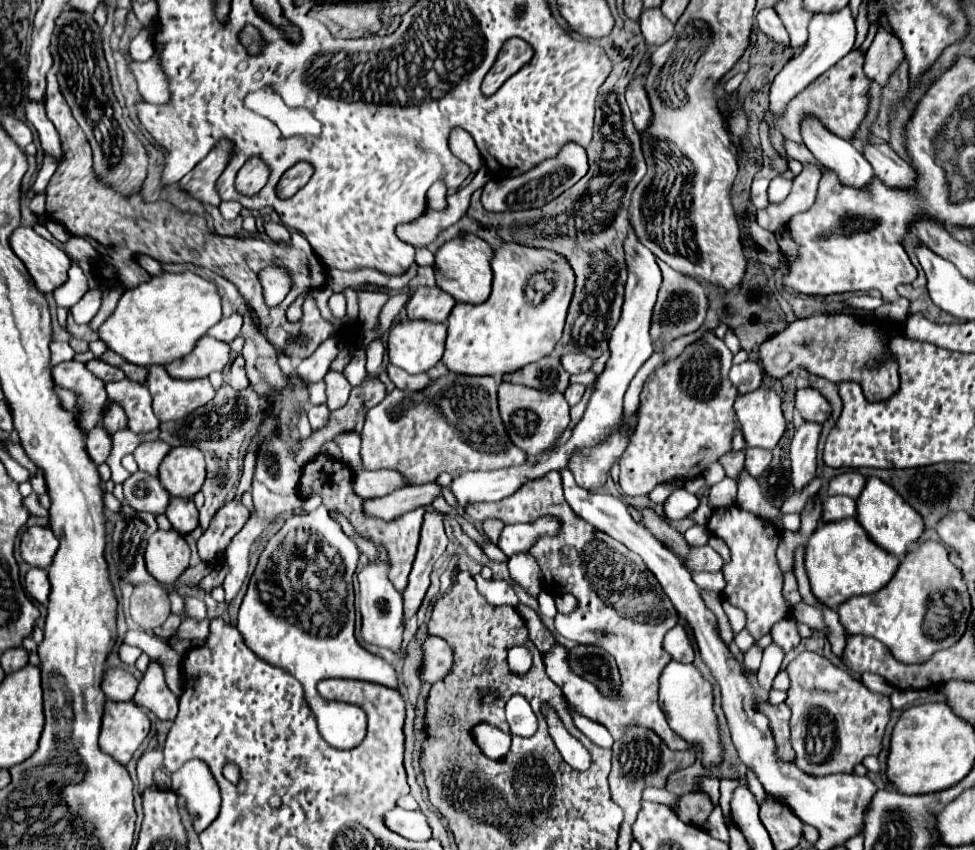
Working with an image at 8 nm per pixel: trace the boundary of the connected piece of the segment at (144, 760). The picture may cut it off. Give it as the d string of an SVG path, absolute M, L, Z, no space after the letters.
M158 749L146 751L138 759L138 781L140 781L140 791L144 787L150 787L154 783L154 773L164 767L164 755Z

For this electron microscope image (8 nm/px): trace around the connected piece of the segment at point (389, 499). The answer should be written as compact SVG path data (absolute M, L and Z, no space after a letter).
M424 483L424 485L408 485L402 489L396 489L390 495L366 499L362 503L362 511L368 517L380 517L384 521L394 521L408 513L410 509L416 509L418 505L428 505L434 501L434 497L440 495L438 483Z

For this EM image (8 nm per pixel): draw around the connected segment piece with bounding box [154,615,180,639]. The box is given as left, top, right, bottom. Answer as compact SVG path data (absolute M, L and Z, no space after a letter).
M170 615L168 619L166 619L166 623L162 625L162 627L158 627L154 633L158 635L158 637L164 637L164 639L168 639L176 629L178 629L178 623L180 623L180 619L176 617L176 615Z

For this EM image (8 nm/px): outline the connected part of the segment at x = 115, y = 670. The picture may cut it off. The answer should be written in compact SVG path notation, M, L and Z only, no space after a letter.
M110 667L104 675L102 689L110 701L132 701L138 691L138 679L122 667Z

